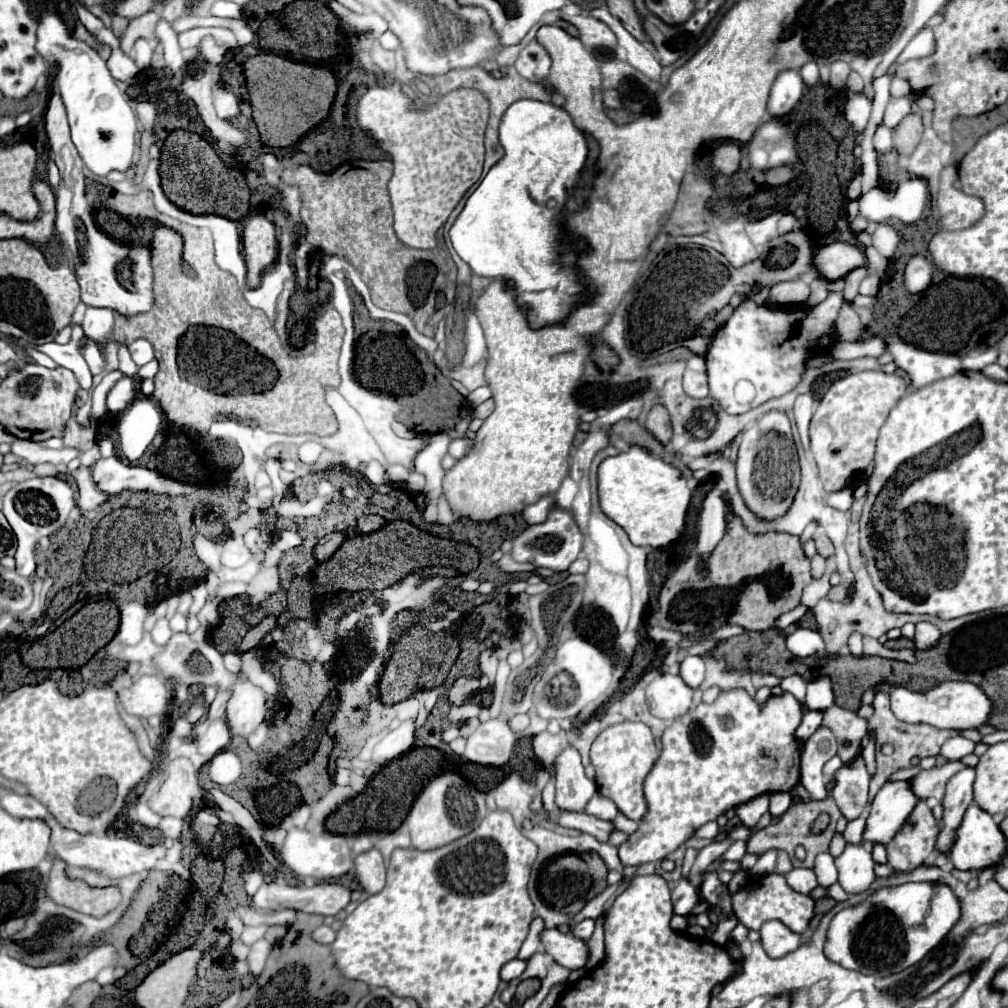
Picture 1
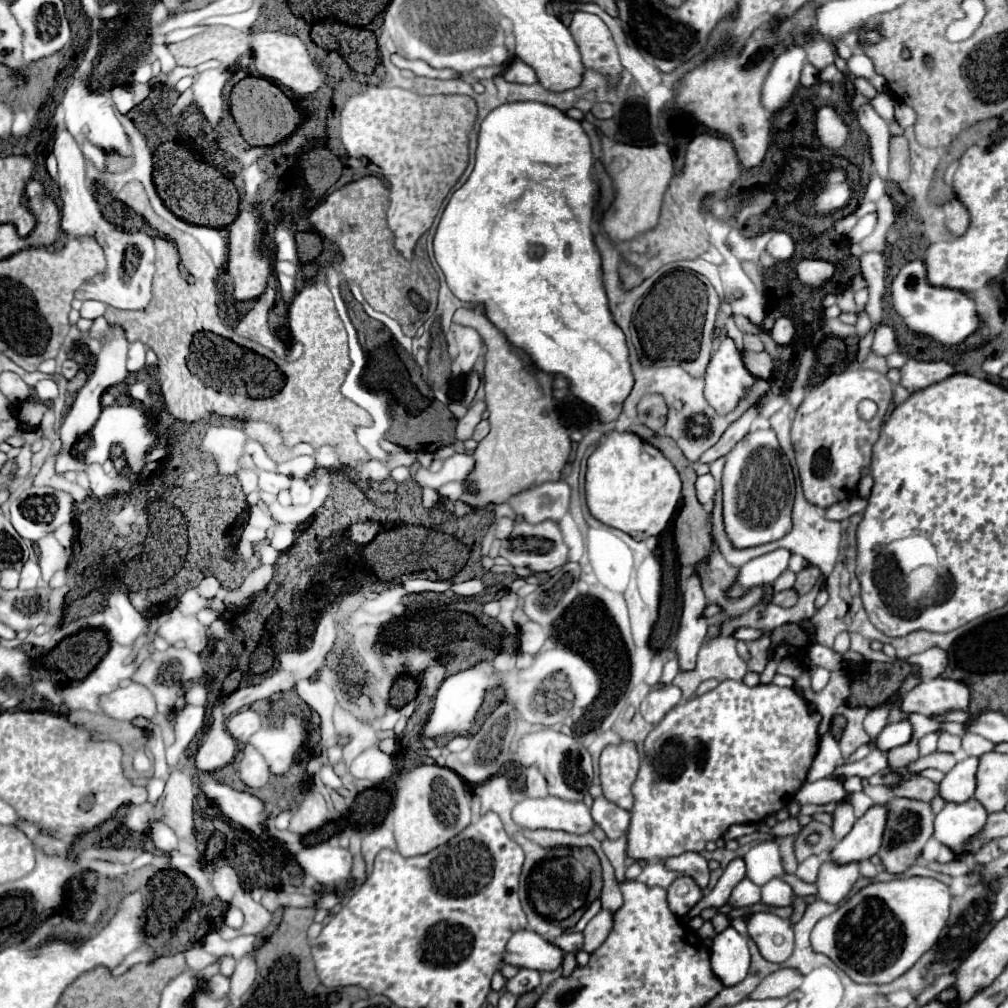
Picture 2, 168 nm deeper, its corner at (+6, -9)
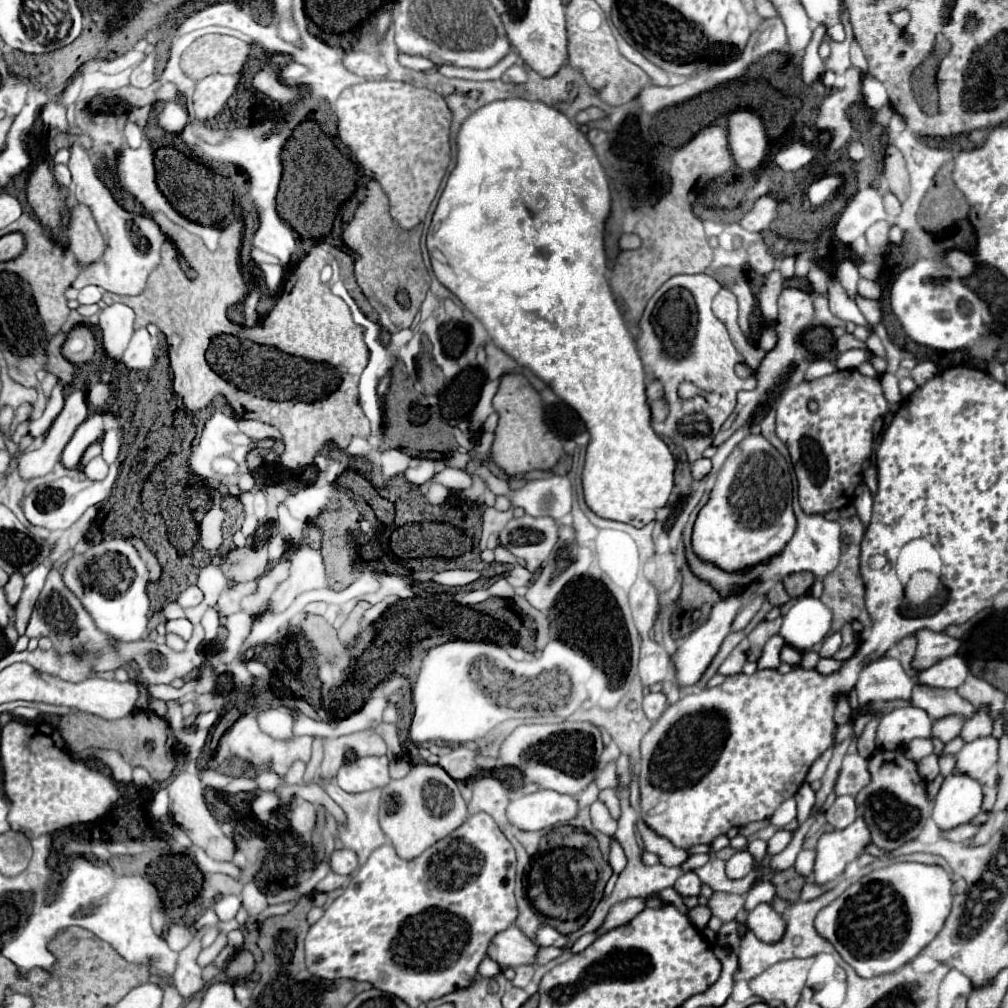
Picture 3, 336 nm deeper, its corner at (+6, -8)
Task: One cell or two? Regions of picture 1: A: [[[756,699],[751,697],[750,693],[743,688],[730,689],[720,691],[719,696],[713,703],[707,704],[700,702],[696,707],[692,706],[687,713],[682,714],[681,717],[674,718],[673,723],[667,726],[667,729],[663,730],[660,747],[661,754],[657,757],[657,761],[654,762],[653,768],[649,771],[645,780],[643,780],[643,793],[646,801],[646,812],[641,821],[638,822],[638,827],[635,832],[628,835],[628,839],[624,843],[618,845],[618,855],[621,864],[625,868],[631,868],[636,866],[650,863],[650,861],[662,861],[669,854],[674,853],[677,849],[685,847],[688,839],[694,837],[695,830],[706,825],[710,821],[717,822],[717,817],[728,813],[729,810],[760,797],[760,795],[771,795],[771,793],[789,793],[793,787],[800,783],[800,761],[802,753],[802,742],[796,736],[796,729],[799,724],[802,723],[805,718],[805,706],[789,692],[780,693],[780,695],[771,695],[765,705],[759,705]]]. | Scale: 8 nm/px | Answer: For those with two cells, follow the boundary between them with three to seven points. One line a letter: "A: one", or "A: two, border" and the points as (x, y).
A: one

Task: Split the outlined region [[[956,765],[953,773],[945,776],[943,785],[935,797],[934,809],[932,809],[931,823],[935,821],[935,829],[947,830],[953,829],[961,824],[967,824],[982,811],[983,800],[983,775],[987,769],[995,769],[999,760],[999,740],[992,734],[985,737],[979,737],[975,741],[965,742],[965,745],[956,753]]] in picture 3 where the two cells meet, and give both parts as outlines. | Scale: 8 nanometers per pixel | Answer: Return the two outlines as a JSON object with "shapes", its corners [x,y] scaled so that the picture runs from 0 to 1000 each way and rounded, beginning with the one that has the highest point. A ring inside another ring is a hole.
{"shapes":[[[[984,728],[971,731],[967,735],[957,736],[948,747],[946,767],[959,767],[965,773],[975,775],[979,763],[987,763],[991,754],[991,734]]],[[[943,767],[936,773],[936,779],[928,791],[927,803],[925,803],[924,816],[928,814],[930,820],[928,822],[939,823],[945,822],[953,817],[959,817],[966,813],[970,807],[974,805],[975,775],[965,773],[959,767]]]]}

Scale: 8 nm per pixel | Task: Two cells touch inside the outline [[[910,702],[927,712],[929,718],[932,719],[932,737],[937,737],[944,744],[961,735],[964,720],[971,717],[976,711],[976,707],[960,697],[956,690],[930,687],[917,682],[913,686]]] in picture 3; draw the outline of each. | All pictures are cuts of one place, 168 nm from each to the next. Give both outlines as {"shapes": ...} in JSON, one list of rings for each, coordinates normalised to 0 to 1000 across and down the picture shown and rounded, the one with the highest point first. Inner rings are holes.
{"shapes":[[[[910,677],[906,681],[903,696],[917,703],[925,715],[945,708],[953,709],[958,714],[968,705],[968,701],[952,691],[948,685],[923,682]]],[[[945,708],[925,715],[925,731],[930,731],[937,738],[953,729],[956,713],[953,709]]]]}

